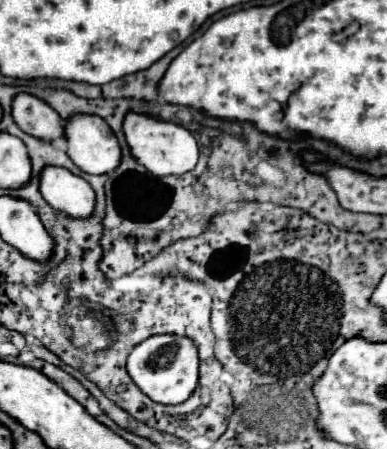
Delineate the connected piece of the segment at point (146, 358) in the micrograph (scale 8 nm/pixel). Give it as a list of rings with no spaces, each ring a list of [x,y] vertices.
[[[154,334],[134,346],[134,350],[128,356],[128,374],[134,380],[134,384],[154,402],[160,404],[182,404],[186,402],[200,378],[200,358],[198,348],[188,336],[178,334]]]

